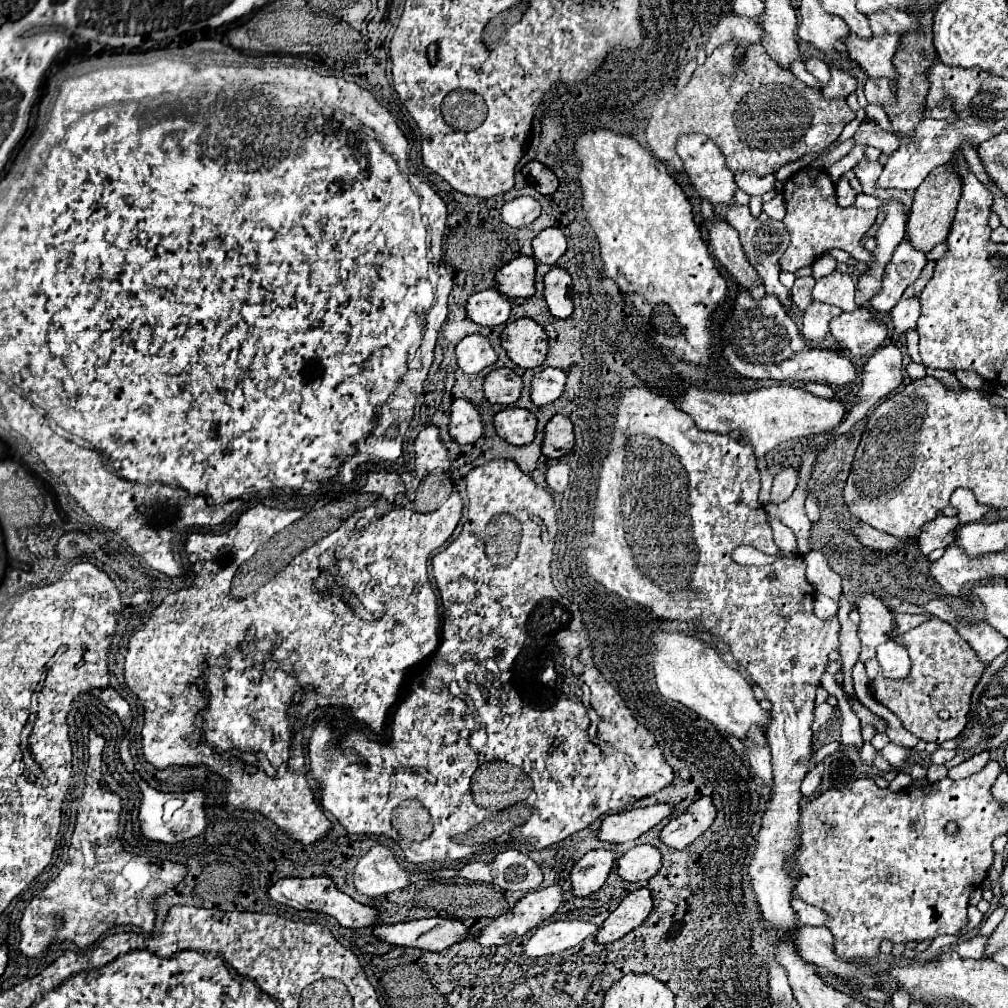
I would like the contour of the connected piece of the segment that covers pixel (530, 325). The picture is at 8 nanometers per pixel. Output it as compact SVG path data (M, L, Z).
M527 317L507 323L501 331L501 347L507 351L507 357L523 369L539 367L545 361L547 345L545 329Z

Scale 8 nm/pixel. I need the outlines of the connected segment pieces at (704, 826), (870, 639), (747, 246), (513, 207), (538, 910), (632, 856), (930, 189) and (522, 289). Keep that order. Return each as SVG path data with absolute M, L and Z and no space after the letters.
M699 797L681 815L673 817L663 827L663 831L659 833L659 839L669 849L681 851L687 845L691 845L703 831L707 831L713 819L715 819L715 805L711 797Z
M871 593L859 595L855 599L855 607L861 615L861 621L859 621L861 655L859 657L861 657L861 661L867 661L867 659L875 657L877 645L891 641L891 637L887 637L885 633L893 629L895 621L893 621L891 611L885 607L885 603Z
M731 203L727 207L727 213L725 213L725 219L739 231L739 239L741 239L741 245L743 245L743 251L749 259L749 263L755 267L755 271L761 275L763 279L763 285L765 285L765 291L769 295L779 295L783 305L787 307L787 301L789 301L789 291L781 285L779 281L779 257L783 255L783 251L787 249L789 245L789 233L787 233L787 227L783 221L775 221L775 219L767 219L767 221L761 221L757 217L751 215L749 207L747 205L739 205L739 203Z
M515 197L501 207L501 219L509 227L523 227L533 223L541 213L541 205L533 197Z
M559 885L529 891L517 901L513 909L499 915L489 925L485 925L479 931L479 935L475 937L475 941L483 947L511 943L513 939L523 937L527 931L547 921L557 911L559 905L561 905L561 887Z
M639 845L617 859L617 875L621 881L637 883L651 879L661 867L661 853L653 845Z
M945 165L935 171L925 179L923 185L915 191L911 213L909 213L909 223L907 223L906 238L917 251L929 253L935 245L943 243L949 235L949 227L953 223L953 215L957 209L957 199L961 195L961 181L957 179L957 173Z
M517 257L495 273L495 289L505 297L531 297L535 293L535 261Z

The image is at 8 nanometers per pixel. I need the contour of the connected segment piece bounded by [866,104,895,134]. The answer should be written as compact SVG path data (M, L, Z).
M869 104L866 108L866 112L869 117L873 117L878 122L881 128L885 129L888 133L895 134L891 127L891 122L881 106Z

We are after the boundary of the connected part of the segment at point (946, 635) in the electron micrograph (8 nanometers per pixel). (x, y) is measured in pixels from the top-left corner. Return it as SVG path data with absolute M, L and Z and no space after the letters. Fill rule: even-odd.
M937 617L923 621L909 633L897 635L895 643L907 649L911 657L911 673L905 679L887 679L883 671L879 671L877 677L869 683L871 697L893 711L901 719L903 727L915 737L927 743L955 739L965 729L969 695L973 693L987 665L977 659L977 655L949 623ZM941 711L949 711L949 719L941 719Z

